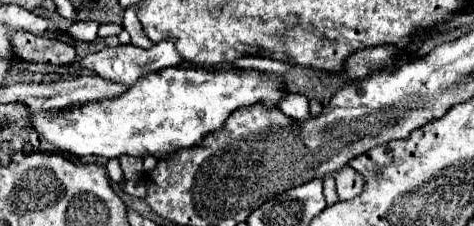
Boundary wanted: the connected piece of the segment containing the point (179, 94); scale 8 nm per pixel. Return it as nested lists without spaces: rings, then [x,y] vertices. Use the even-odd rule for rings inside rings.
[[[170,67],[156,73],[144,73],[128,91],[114,99],[88,101],[72,109],[36,111],[30,113],[30,119],[38,135],[56,149],[76,157],[100,155],[110,159],[124,153],[138,157],[150,153],[160,159],[180,147],[198,145],[206,133],[220,129],[238,107],[258,101],[272,107],[282,93],[284,87],[274,73],[260,73],[256,69],[212,73],[206,69]]]

